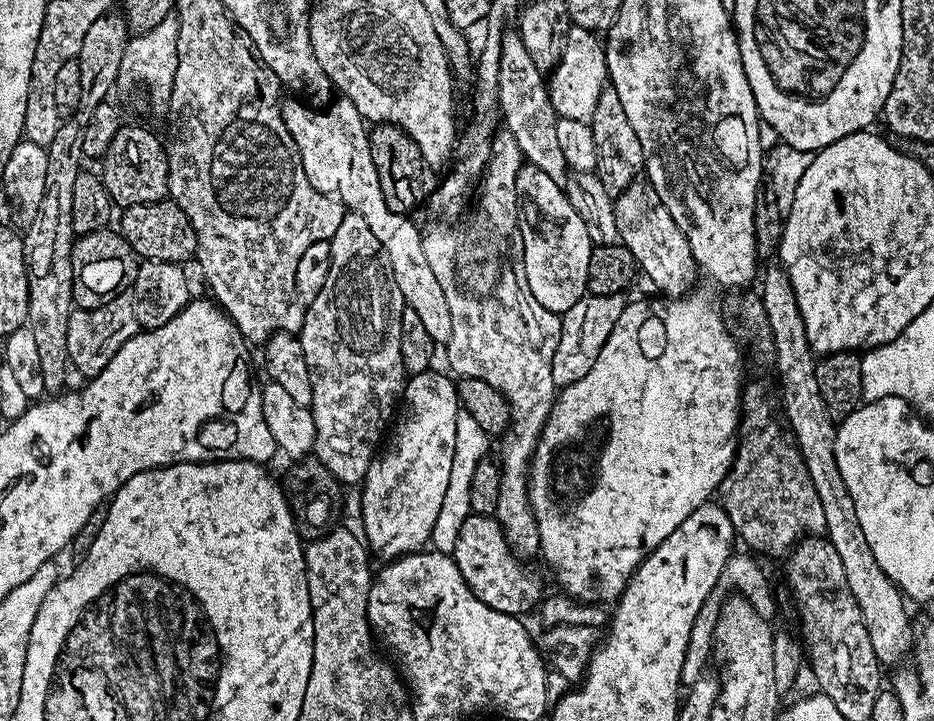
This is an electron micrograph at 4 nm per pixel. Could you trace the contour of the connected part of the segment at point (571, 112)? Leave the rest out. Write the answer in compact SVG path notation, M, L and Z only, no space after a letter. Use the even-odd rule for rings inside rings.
M569 27L562 58L552 69L548 84L548 97L557 117L591 121L592 106L598 102L608 83L608 67L601 37L585 28Z

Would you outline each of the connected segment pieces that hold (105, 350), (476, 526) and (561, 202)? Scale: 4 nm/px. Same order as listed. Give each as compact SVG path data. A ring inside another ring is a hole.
M122 290L103 306L94 309L73 309L67 324L67 344L69 363L84 375L84 378L96 376L125 342L136 336L140 330L137 322L135 297L128 290Z
M470 514L466 517L458 530L458 538L450 555L466 586L470 586L470 590L479 600L486 602L486 606L507 616L520 618L525 615L523 612L530 611L532 607L533 611L541 603L539 578L532 572L524 573L520 565L523 563L508 545L508 539L504 537L502 526L495 516Z
M525 163L520 170L518 192L522 197L518 211L522 217L523 262L530 294L534 294L546 310L563 314L588 292L590 254L594 245L585 223L565 196L561 181Z

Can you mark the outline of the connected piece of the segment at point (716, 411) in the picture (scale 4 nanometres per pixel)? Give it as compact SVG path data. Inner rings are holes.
M685 294L685 295L683 295L683 296L681 296L681 297L679 297L679 298L656 298L656 299L660 299L660 300L636 300L636 301L634 301L634 302L633 302L633 304L632 304L632 301L631 301L631 302L628 302L628 303L625 303L625 306L624 306L624 309L623 309L623 310L622 310L622 318L618 318L618 322L617 322L617 323L616 323L616 325L615 325L615 326L614 326L614 330L613 330L613 331L612 331L612 333L611 333L611 334L610 334L610 338L606 338L606 342L605 342L605 343L604 343L604 345L603 345L603 346L602 346L602 350L601 350L601 351L600 351L600 353L599 353L599 354L598 354L598 358L597 358L597 359L596 359L596 360L595 360L595 361L594 361L594 363L593 363L593 364L589 364L589 366L588 366L588 373L587 373L587 374L586 374L586 378L578 378L578 382L574 382L574 383L573 383L573 384L568 384L568 385L566 385L566 386L565 386L565 388L561 388L561 389L559 389L559 392L558 392L558 395L557 395L557 397L556 397L556 401L555 401L555 402L554 402L554 403L553 403L553 404L552 404L552 409L551 409L551 410L550 410L550 414L549 414L549 415L548 415L548 417L547 417L547 418L546 418L546 426L545 426L545 427L544 427L544 429L543 429L543 430L542 430L542 434L541 434L541 435L540 435L540 437L539 437L539 438L538 438L538 442L537 442L537 443L536 443L536 449L535 449L535 450L534 450L534 454L533 454L533 455L532 455L532 464L531 464L531 465L530 465L530 467L528 467L528 493L529 493L529 494L530 494L530 506L531 506L531 507L532 507L532 509L533 509L533 510L534 510L534 518L535 518L535 519L536 519L536 522L537 522L537 524L538 524L538 534L539 534L539 535L540 535L540 551L539 551L539 555L540 555L540 556L541 556L541 557L543 557L543 556L544 556L544 560L545 560L545 562L546 562L546 563L548 563L548 564L549 564L549 566L550 566L550 567L552 567L552 572L553 572L553 574L554 574L554 575L556 575L556 580L557 580L557 582L558 582L558 583L560 583L560 584L561 584L561 586L562 586L562 587L564 587L564 588L561 588L561 589L563 589L563 591L564 591L564 592L565 592L565 593L567 593L567 595L569 595L569 596L571 596L571 597L572 597L572 599L574 599L574 600L579 600L579 601L581 601L581 602L587 602L587 603L590 603L590 604L598 604L598 605L603 605L603 604L604 604L604 603L605 603L605 601L604 601L604 600L609 600L609 602L615 602L615 601L617 601L617 600L619 600L619 599L620 599L620 596L621 596L621 595L622 595L622 594L623 594L623 593L624 593L624 588L625 588L625 586L626 586L626 585L628 585L628 580L629 580L629 578L631 578L631 576L632 576L632 575L633 575L633 574L635 574L635 572L636 572L636 568L637 568L637 566L639 566L639 564L641 564L641 562L643 562L643 561L644 561L644 558L645 558L645 556L647 556L647 555L648 555L648 553L650 553L650 552L653 552L653 550L654 550L654 549L655 549L655 548L656 548L656 547L657 547L657 546L658 546L658 545L660 545L660 544L661 544L661 543L662 543L662 542L666 542L666 538L670 538L670 534L674 534L674 530L678 530L678 526L682 526L682 522L686 522L686 518L690 518L690 514L694 514L694 510L698 510L698 506L702 506L702 505L703 505L703 504L706 504L706 503L709 503L709 501L711 501L711 500L712 500L712 499L713 499L713 496L714 496L714 493L715 493L715 492L716 492L716 491L717 491L717 489L719 489L719 486L720 486L720 484L721 484L721 482L722 482L722 481L724 481L724 479L725 479L725 478L726 478L726 474L727 474L727 473L728 473L728 471L729 471L729 470L730 470L730 466L731 466L731 465L732 465L732 463L733 463L733 462L734 462L734 458L735 458L735 457L736 457L736 446L737 446L737 443L738 443L738 433L739 433L739 430L740 430L740 394L741 394L741 391L742 391L742 389L743 389L743 387L744 387L744 385L745 385L745 383L746 383L746 375L745 375L745 376L744 376L744 356L743 356L743 354L742 354L742 353L740 353L740 348L739 348L739 346L738 346L738 345L736 345L736 340L735 340L735 338L734 338L734 337L732 337L732 336L731 336L731 334L730 334L730 333L728 333L728 328L727 328L727 326L726 326L726 325L724 325L724 320L725 320L725 317L724 317L724 316L723 316L723 315L722 315L722 312L721 312L721 316L722 316L722 317L720 317L720 312L719 312L719 310L718 310L718 309L716 309L716 304L715 304L715 302L714 302L714 301L712 301L712 300L711 300L711 298L710 298L710 297L708 297L708 296L692 296L692 295L693 295L693 294Z

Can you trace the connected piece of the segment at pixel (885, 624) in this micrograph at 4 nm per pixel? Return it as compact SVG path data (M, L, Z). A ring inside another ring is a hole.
M775 267L765 272L763 269L758 295L764 303L768 328L772 331L771 353L776 356L776 372L780 375L782 416L794 433L794 443L810 474L810 482L814 482L814 490L818 490L818 499L826 513L826 539L832 543L834 550L838 550L838 558L842 558L846 582L850 582L850 590L858 602L858 610L862 610L862 618L870 634L870 646L874 646L874 654L881 665L896 664L914 648L914 632L912 636L912 624L908 621L909 605L904 593L882 570L882 566L878 566L878 558L874 558L874 550L870 550L870 542L866 542L866 534L862 534L858 510L854 510L854 498L850 498L842 470L838 470L838 458L834 454L838 424L830 418L830 410L826 410L826 402L822 402L822 390L818 390L817 357L806 338L806 322L802 322L802 310L798 310L788 273L783 267Z

